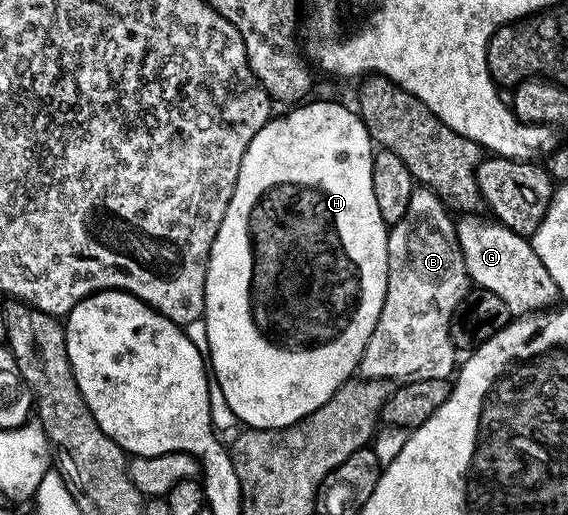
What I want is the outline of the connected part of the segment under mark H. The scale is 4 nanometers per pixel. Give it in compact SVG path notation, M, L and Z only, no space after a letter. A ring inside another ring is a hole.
M333 101L310 102L287 110L290 112L279 119L278 116L271 118L260 129L260 133L252 137L244 153L244 161L240 161L240 173L236 177L232 201L228 201L224 221L216 233L210 259L206 262L204 318L210 350L208 367L212 378L220 385L224 401L228 401L228 409L232 409L235 420L255 431L280 429L308 417L320 409L320 405L324 405L324 401L328 401L328 397L332 397L340 385L350 380L358 370L358 362L368 345L368 337L372 337L372 329L376 329L376 321L380 321L380 309L384 309L384 297L388 289L388 225L384 217L380 217L376 193L372 193L372 161L376 144L370 138L357 110L350 108L349 111L344 104Z

